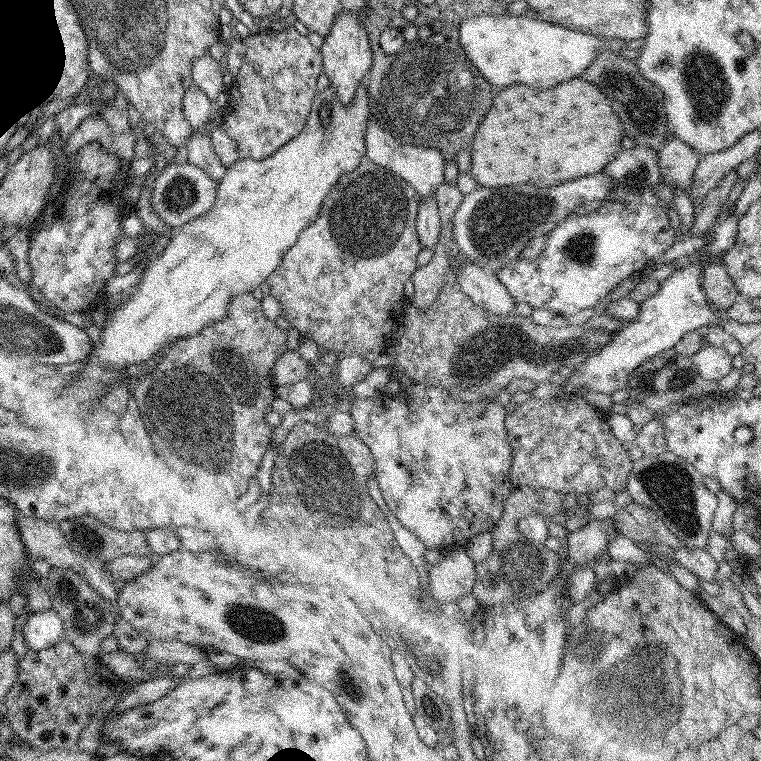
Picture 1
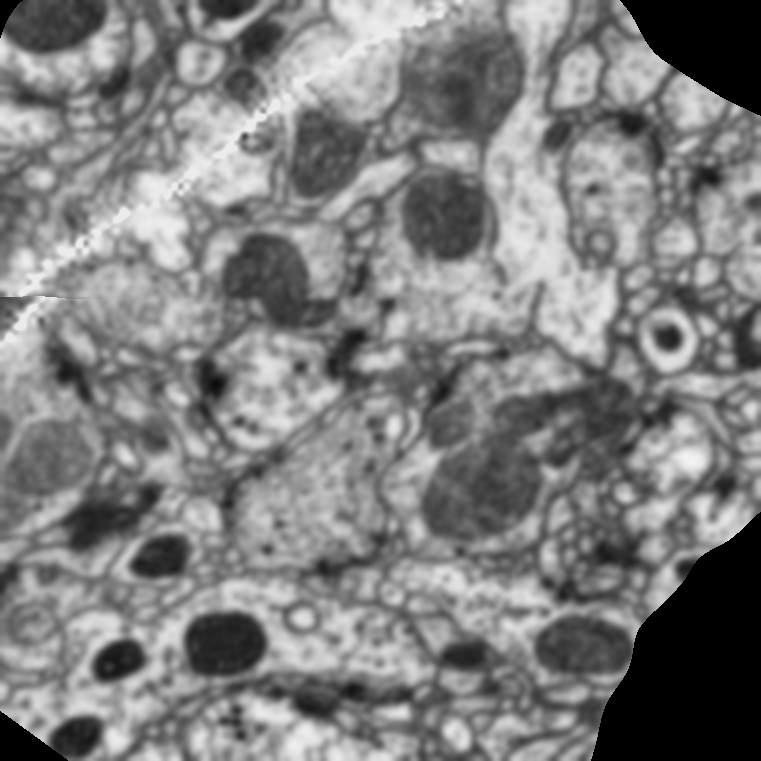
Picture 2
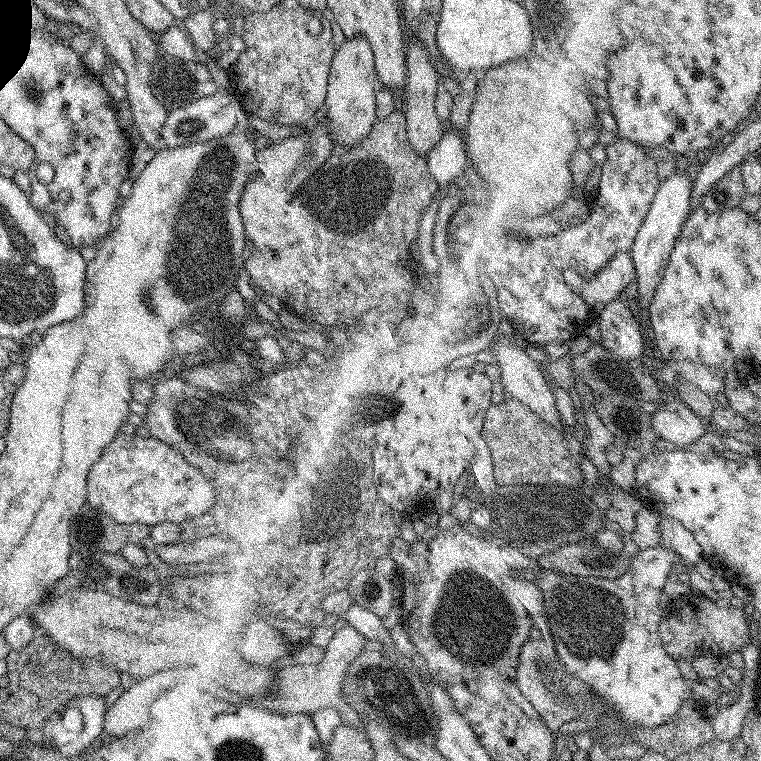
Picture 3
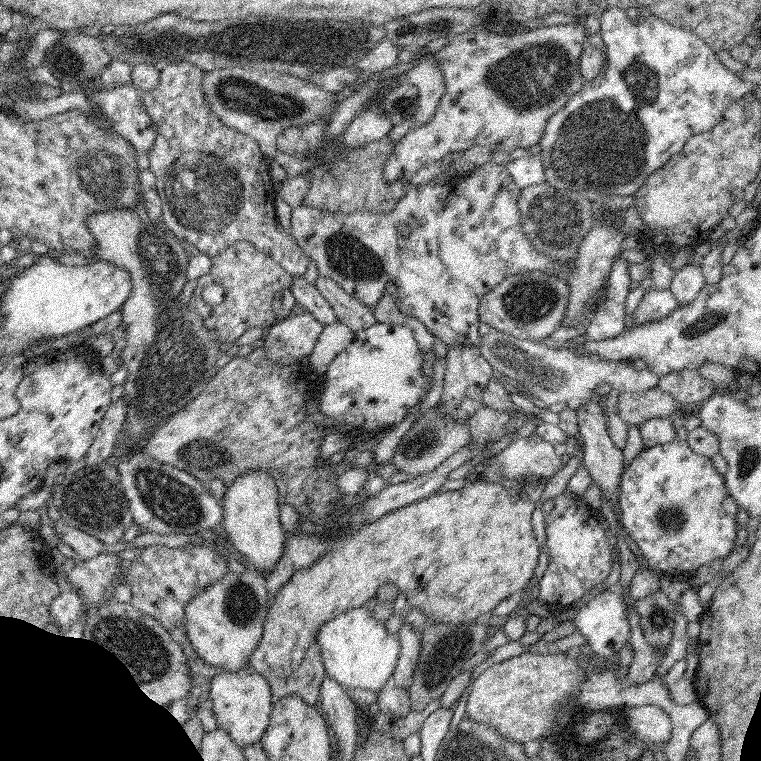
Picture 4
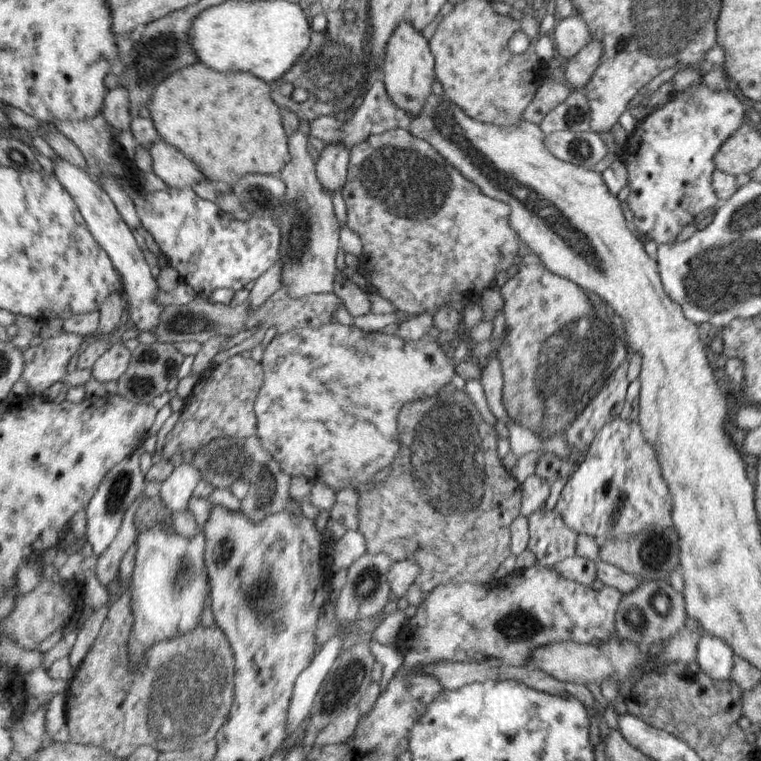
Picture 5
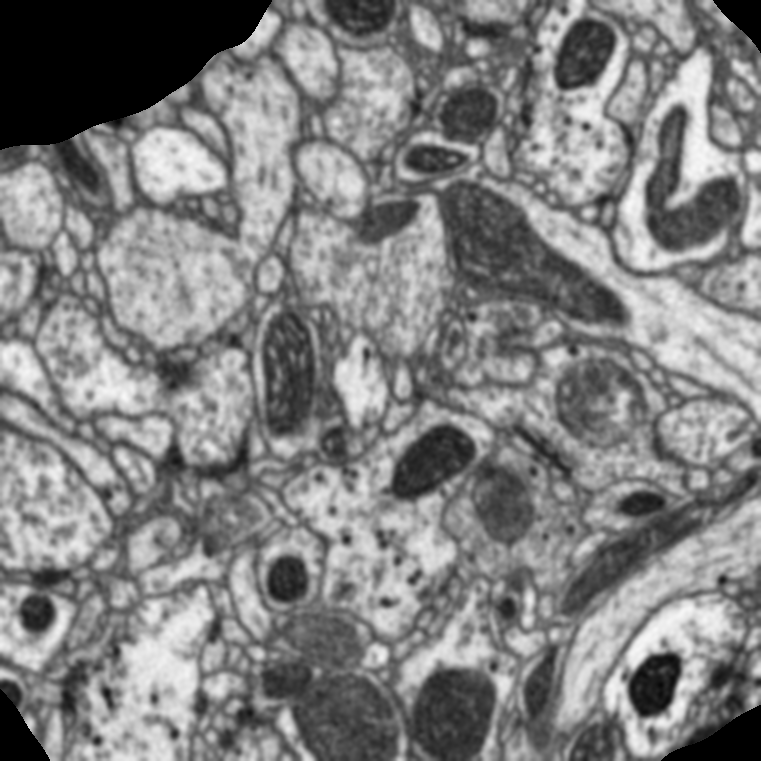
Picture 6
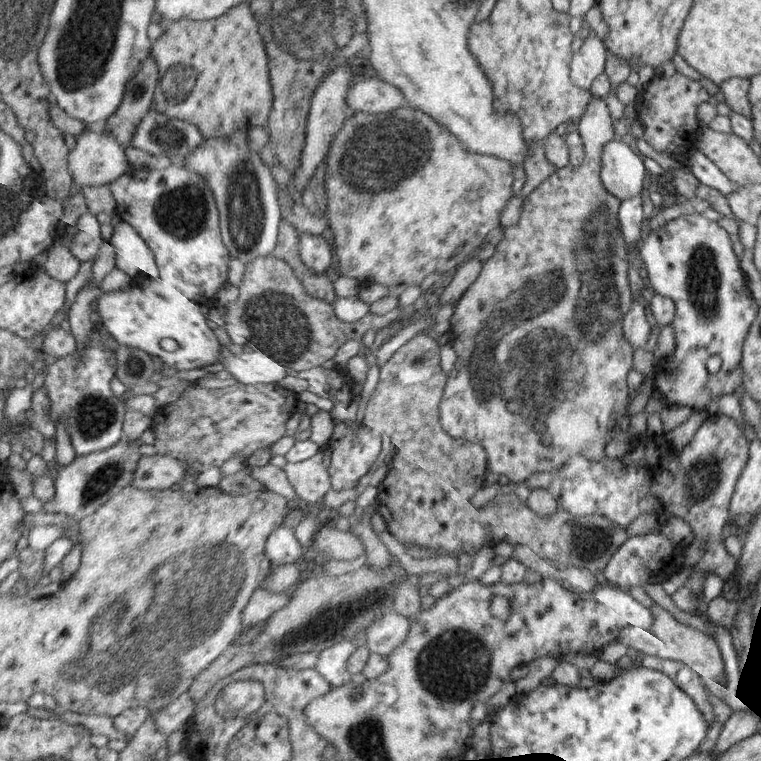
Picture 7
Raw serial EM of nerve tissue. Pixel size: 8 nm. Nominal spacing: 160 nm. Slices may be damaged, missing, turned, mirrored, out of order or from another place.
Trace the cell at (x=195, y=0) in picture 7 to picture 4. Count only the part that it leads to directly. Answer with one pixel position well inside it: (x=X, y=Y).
(x=349, y=648)

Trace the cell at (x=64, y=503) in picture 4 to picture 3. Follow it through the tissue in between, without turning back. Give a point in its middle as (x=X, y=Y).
(x=177, y=82)

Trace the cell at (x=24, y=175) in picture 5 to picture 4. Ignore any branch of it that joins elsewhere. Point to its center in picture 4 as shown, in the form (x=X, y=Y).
(x=671, y=505)

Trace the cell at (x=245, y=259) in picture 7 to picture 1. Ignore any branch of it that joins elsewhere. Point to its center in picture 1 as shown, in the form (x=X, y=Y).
(x=489, y=224)

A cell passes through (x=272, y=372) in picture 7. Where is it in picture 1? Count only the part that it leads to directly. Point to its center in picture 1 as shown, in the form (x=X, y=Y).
(x=672, y=312)

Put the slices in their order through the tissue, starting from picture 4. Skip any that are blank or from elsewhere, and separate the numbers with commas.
4, 6, 3, 5, 1, 2, 7

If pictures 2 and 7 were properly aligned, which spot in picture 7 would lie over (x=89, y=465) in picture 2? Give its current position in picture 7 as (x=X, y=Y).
(x=245, y=563)

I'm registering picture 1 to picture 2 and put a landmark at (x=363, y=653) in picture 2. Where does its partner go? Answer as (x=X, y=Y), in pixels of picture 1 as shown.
(x=203, y=607)

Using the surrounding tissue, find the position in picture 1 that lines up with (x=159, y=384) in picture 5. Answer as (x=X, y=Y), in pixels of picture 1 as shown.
(x=637, y=391)

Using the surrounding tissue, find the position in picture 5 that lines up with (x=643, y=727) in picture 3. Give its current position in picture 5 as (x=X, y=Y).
(x=141, y=716)

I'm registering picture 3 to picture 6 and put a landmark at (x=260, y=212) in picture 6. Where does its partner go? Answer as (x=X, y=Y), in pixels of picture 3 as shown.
(x=421, y=99)

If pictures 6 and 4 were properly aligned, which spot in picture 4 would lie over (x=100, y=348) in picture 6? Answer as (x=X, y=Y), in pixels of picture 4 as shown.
(x=559, y=546)

